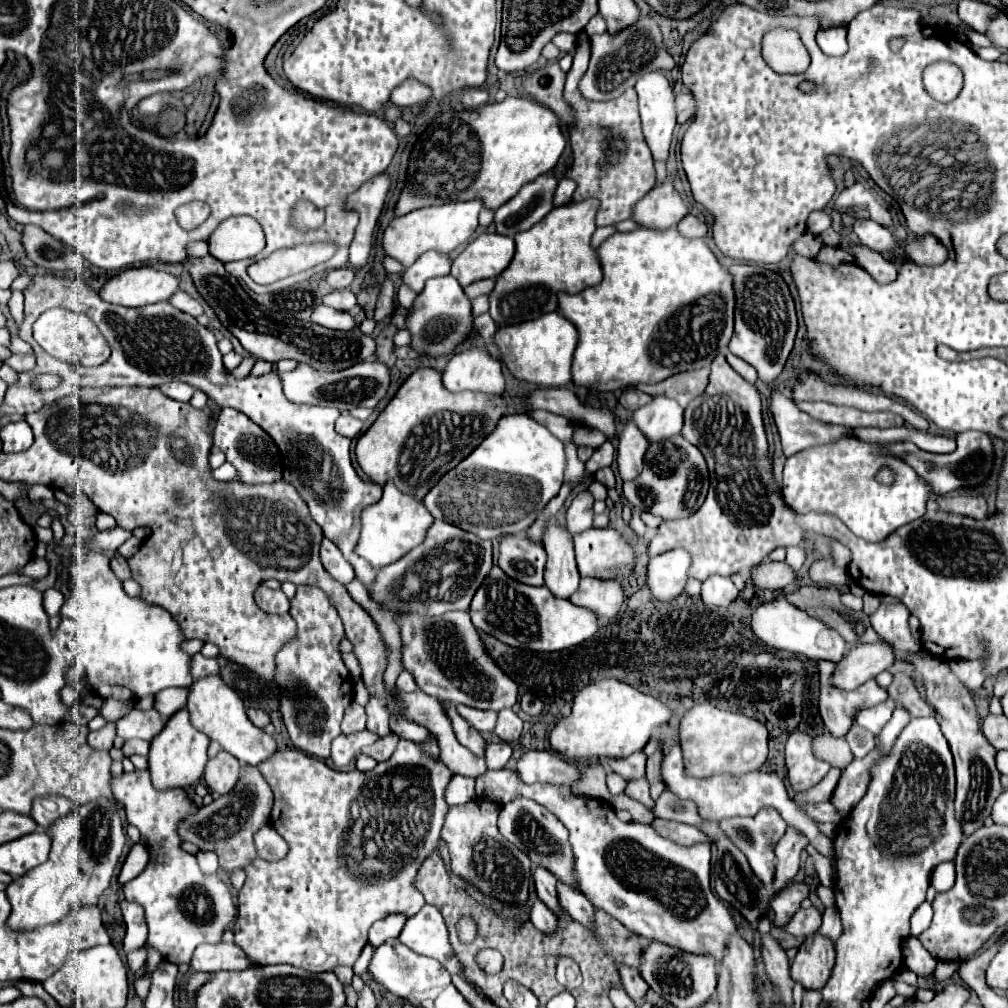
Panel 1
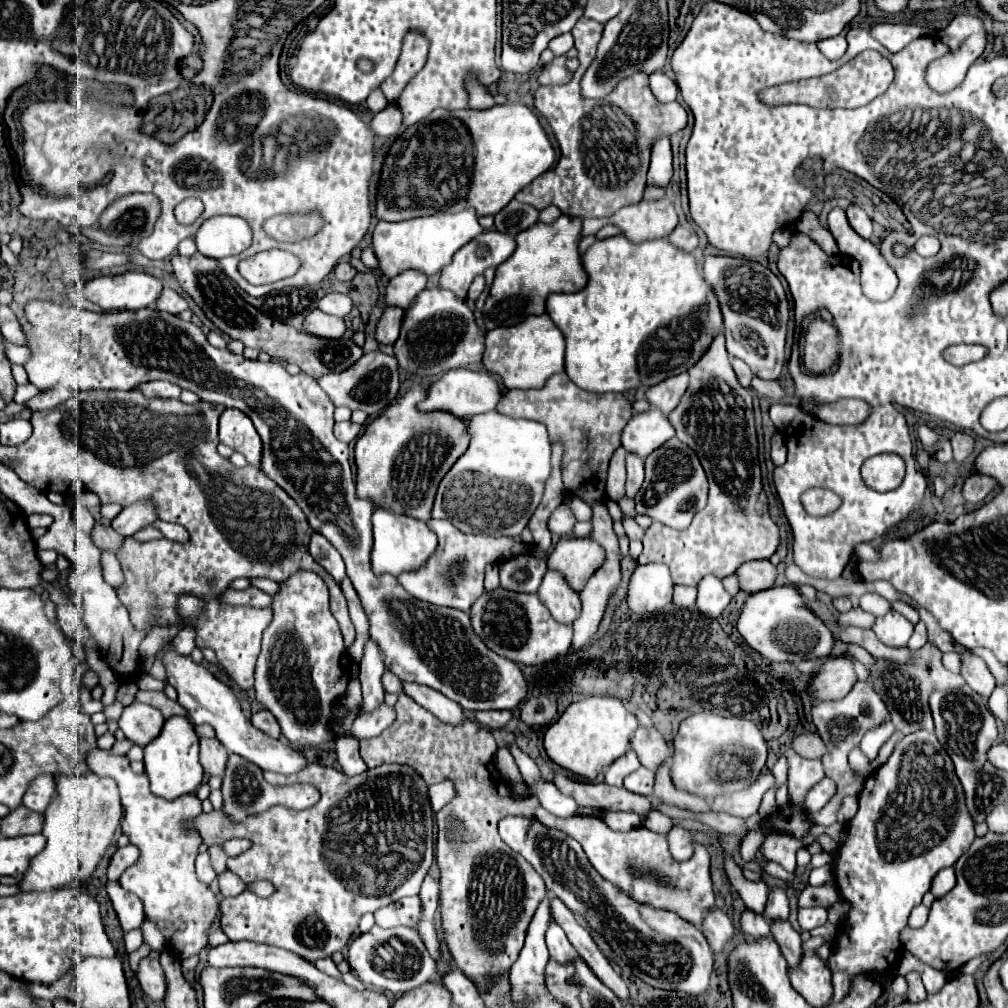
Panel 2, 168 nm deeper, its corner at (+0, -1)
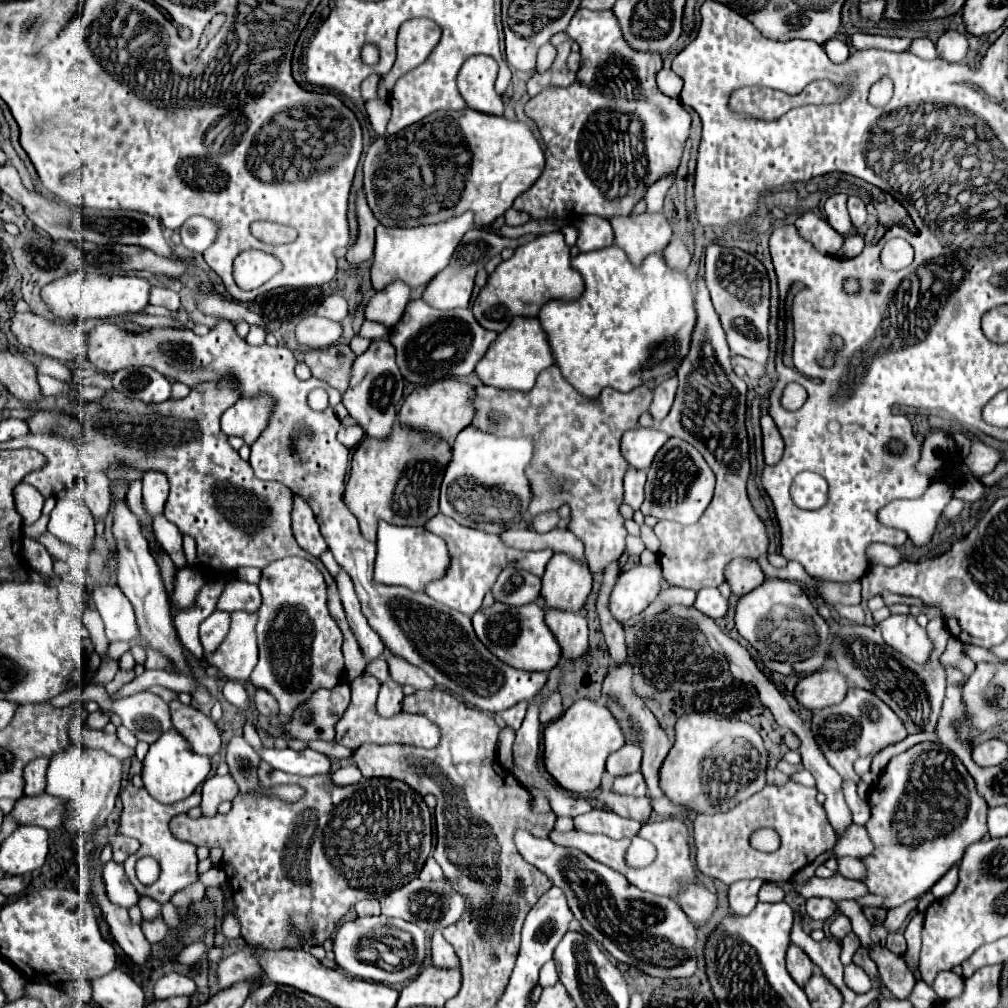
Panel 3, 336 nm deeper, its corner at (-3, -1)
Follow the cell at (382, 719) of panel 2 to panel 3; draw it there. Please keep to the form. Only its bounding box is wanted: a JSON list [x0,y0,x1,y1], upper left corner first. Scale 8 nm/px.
[377,678,403,716]

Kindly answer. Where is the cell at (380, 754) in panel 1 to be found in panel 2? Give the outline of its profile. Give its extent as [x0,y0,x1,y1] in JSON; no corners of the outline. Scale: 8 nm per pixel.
[360,694,546,990]

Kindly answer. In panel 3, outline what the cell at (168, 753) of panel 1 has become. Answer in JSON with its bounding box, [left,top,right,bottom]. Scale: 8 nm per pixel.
[141,730,211,804]

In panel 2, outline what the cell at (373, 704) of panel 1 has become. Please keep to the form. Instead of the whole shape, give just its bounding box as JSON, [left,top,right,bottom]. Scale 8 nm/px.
[360,640,384,712]

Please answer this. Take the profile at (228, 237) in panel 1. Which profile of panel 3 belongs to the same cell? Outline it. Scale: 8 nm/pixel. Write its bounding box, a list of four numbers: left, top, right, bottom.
[179,216,217,254]

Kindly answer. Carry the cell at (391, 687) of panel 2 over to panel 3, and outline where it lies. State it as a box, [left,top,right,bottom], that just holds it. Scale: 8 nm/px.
[365,656,389,682]

